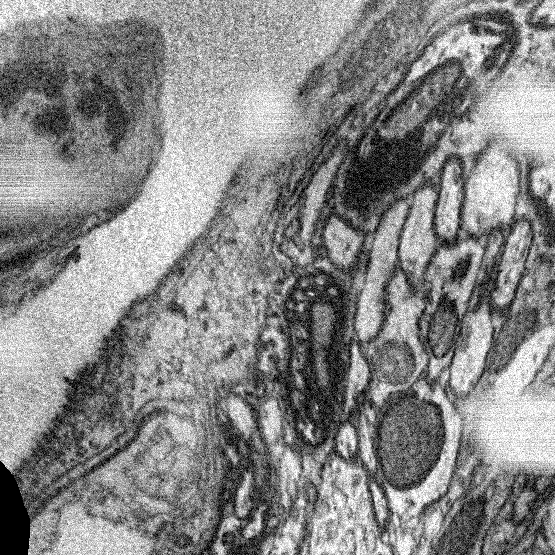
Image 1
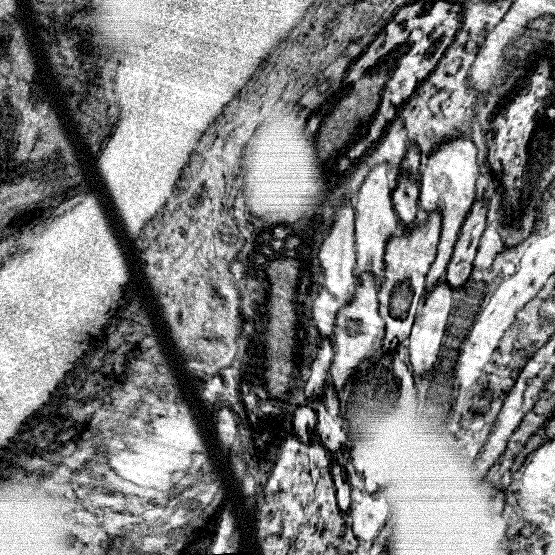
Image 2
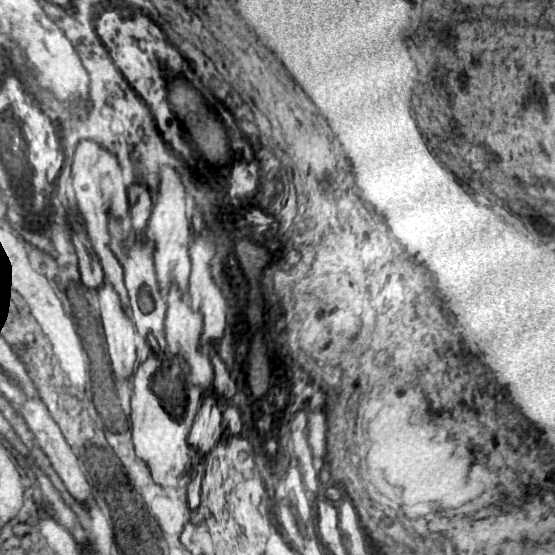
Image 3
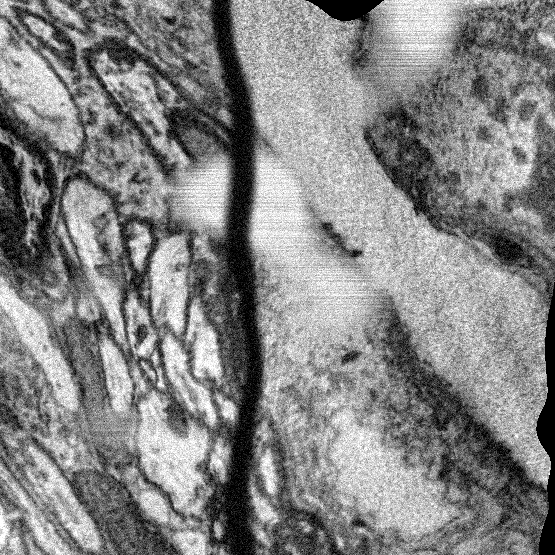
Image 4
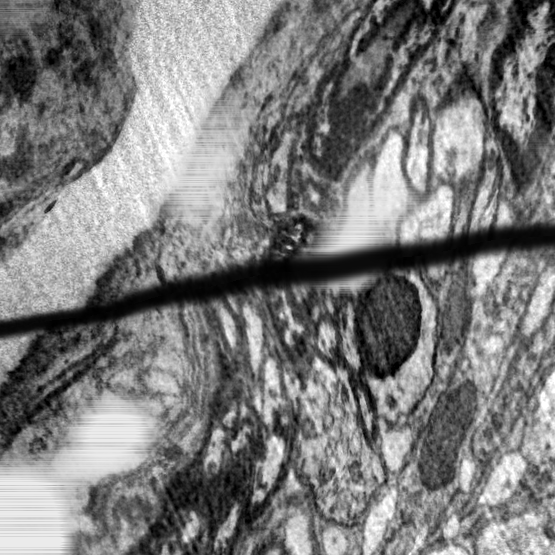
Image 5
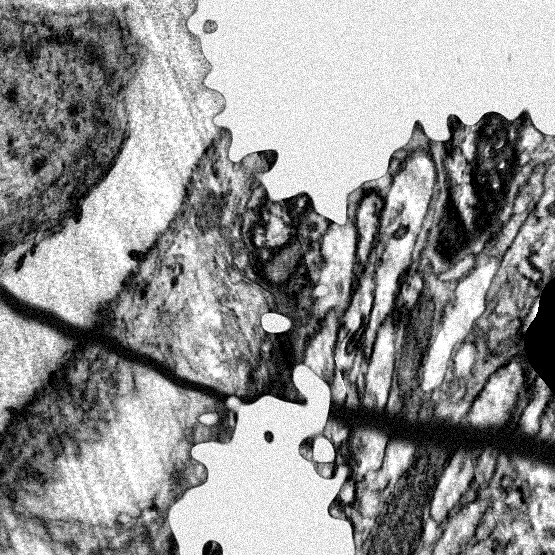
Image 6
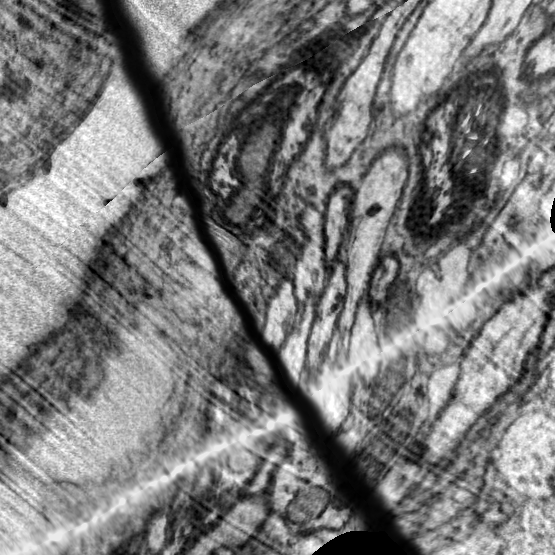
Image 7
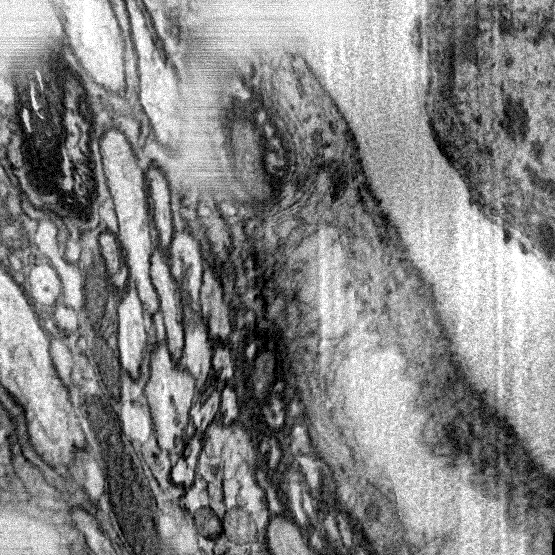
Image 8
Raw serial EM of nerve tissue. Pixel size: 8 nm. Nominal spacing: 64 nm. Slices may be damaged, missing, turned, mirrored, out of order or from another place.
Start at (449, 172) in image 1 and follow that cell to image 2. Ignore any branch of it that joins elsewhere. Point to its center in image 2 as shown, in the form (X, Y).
(405, 196)

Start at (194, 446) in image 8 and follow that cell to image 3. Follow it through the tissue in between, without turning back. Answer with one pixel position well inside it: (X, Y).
(193, 498)

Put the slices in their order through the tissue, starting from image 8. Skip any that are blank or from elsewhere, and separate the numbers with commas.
8, 7, 6, 4, 3, 2, 5, 1

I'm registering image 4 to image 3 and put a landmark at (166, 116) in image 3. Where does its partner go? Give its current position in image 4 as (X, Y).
(165, 144)

